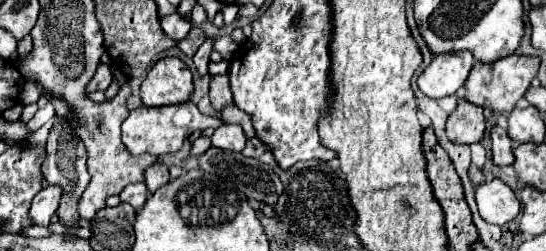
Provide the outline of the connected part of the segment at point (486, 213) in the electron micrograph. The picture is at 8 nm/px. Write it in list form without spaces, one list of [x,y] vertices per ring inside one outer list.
[[[494,178],[492,182],[478,186],[476,204],[480,216],[488,224],[496,224],[496,226],[504,226],[506,222],[514,220],[520,212],[520,202],[516,194],[500,178]]]

